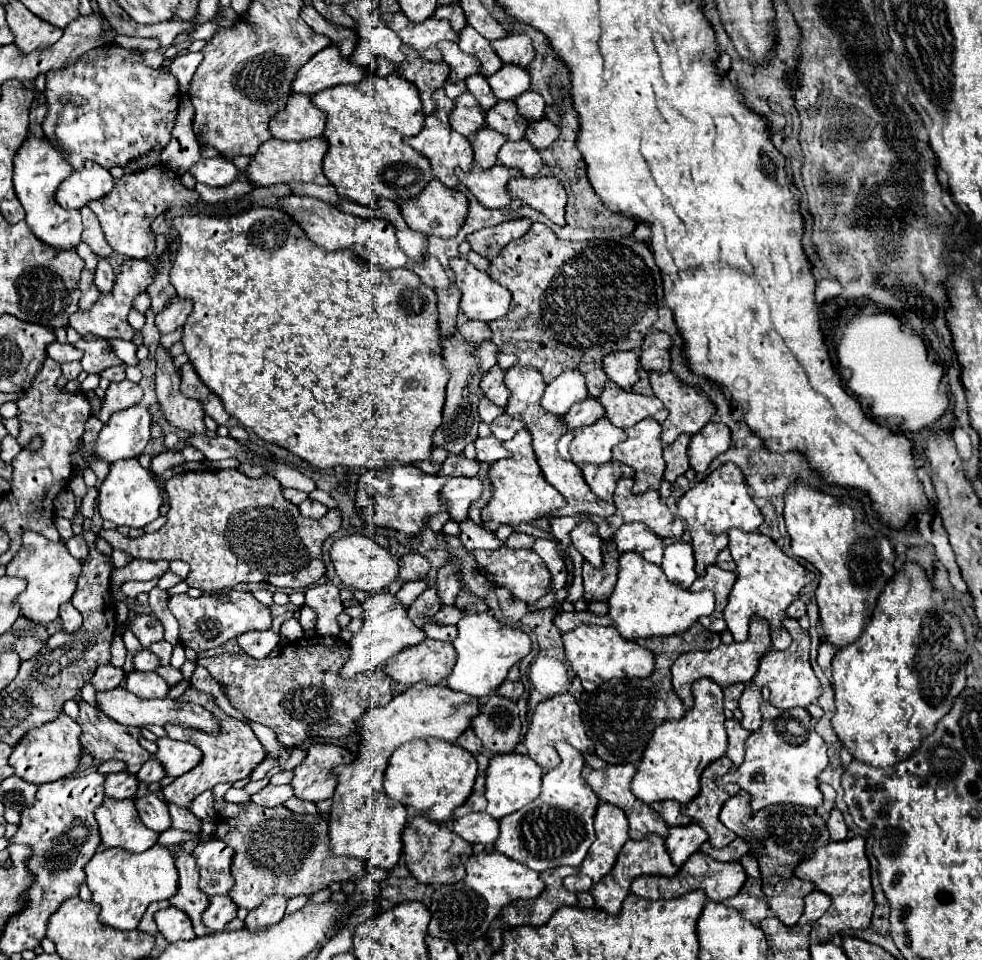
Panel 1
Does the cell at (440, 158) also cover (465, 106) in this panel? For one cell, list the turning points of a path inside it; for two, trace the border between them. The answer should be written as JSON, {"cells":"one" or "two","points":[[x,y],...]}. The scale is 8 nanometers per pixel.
{"cells":"two","points":[[455,100],[454,110],[449,116],[450,125],[454,128],[454,131],[470,139]]}

